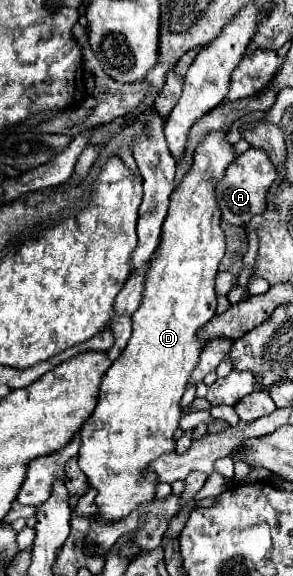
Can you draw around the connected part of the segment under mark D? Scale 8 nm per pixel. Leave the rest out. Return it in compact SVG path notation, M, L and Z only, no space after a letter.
M210 133L208 137L204 137L204 145L200 145L200 149L196 151L196 161L192 169L180 183L180 189L176 189L170 197L168 217L162 227L160 253L158 259L150 265L144 299L132 315L132 337L120 357L104 373L98 405L92 417L80 429L82 447L78 465L80 469L84 469L88 483L98 489L94 503L98 507L96 521L100 523L114 523L130 515L142 503L150 503L156 499L158 477L154 473L144 475L144 471L156 457L172 453L176 445L174 431L178 429L178 421L182 417L180 399L184 395L192 369L200 361L200 351L204 347L198 333L216 315L214 279L218 273L218 265L224 257L224 231L220 227L220 209L216 205L214 185L216 181L220 181L226 167L236 159L234 147L226 141L226 135L228 133Z

